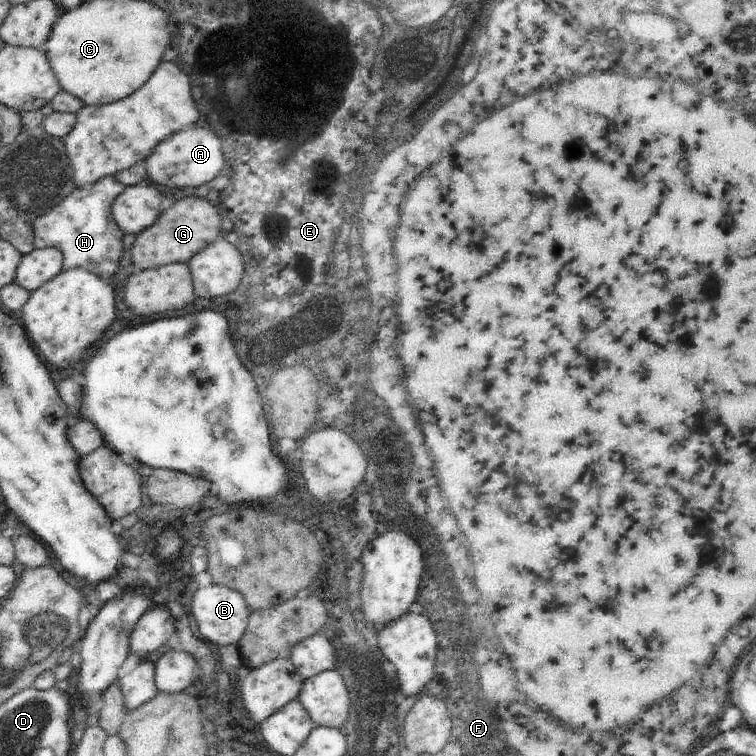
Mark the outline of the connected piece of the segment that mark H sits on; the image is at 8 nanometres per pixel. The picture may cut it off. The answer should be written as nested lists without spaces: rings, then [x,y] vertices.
[[[114,177],[99,180],[92,188],[74,189],[58,206],[41,214],[34,222],[36,249],[54,247],[63,253],[63,270],[82,267],[105,279],[114,276],[122,258],[125,232],[113,219],[112,205],[126,187]]]

